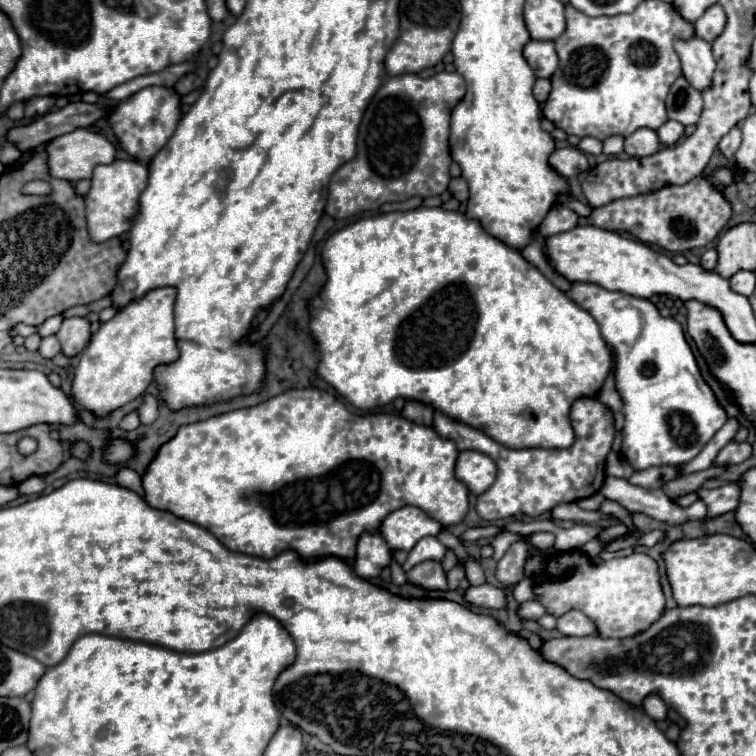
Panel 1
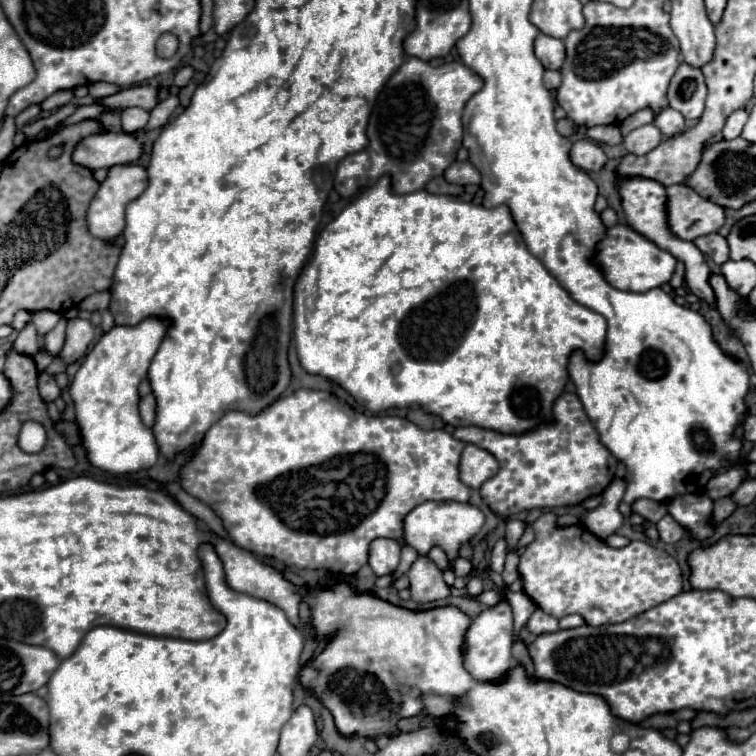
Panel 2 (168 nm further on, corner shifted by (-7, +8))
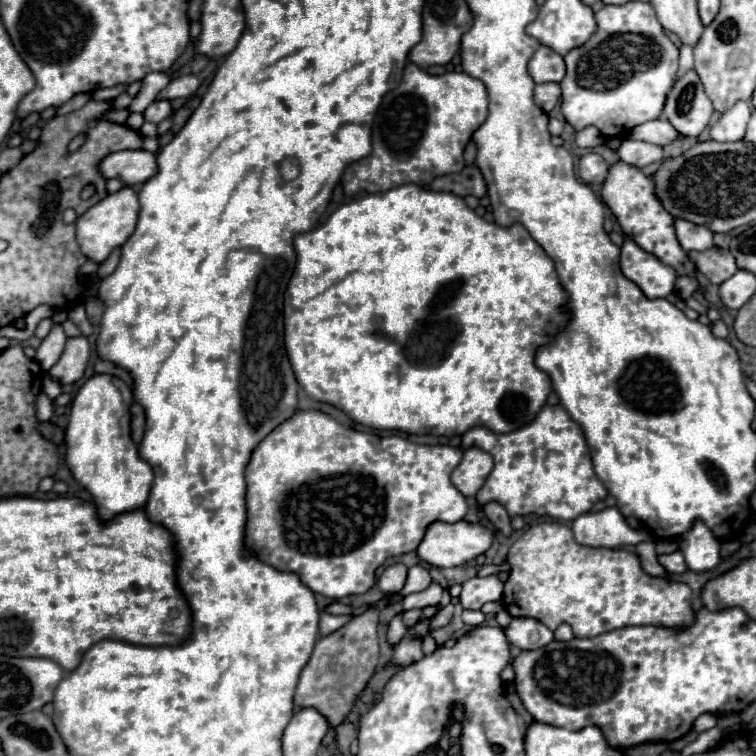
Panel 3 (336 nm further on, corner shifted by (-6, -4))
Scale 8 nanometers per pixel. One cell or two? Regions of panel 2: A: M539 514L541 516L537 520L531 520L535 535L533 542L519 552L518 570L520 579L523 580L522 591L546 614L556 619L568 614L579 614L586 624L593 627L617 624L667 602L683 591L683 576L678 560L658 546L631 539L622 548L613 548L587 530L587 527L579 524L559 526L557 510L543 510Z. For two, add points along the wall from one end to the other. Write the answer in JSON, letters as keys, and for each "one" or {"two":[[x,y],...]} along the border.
{"A":"one"}

